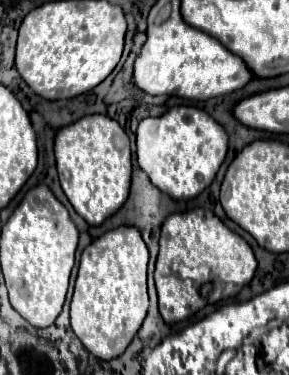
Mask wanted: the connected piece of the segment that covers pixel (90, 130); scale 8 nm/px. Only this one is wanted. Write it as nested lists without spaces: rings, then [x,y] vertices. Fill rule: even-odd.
[[[91,114],[61,128],[55,136],[55,158],[65,196],[91,226],[103,224],[125,204],[131,184],[131,148],[129,136],[117,120]]]

